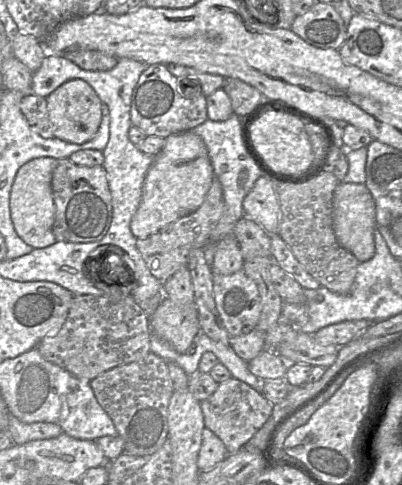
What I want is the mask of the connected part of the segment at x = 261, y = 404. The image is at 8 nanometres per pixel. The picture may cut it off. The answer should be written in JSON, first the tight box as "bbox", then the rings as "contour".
{"bbox":[201,378,273,455],"contour":[[[231,378],[220,383],[216,391],[201,404],[205,427],[211,430],[224,443],[228,455],[244,448],[245,444],[269,419],[273,405],[248,384]]]}

